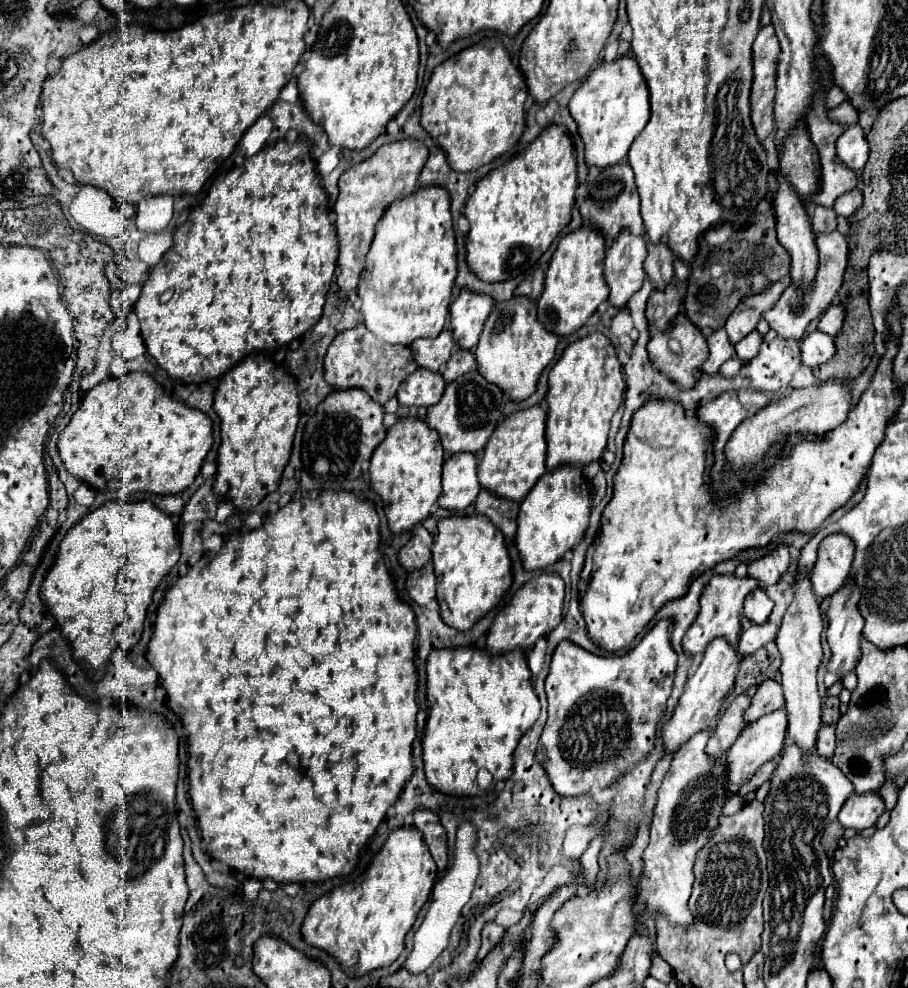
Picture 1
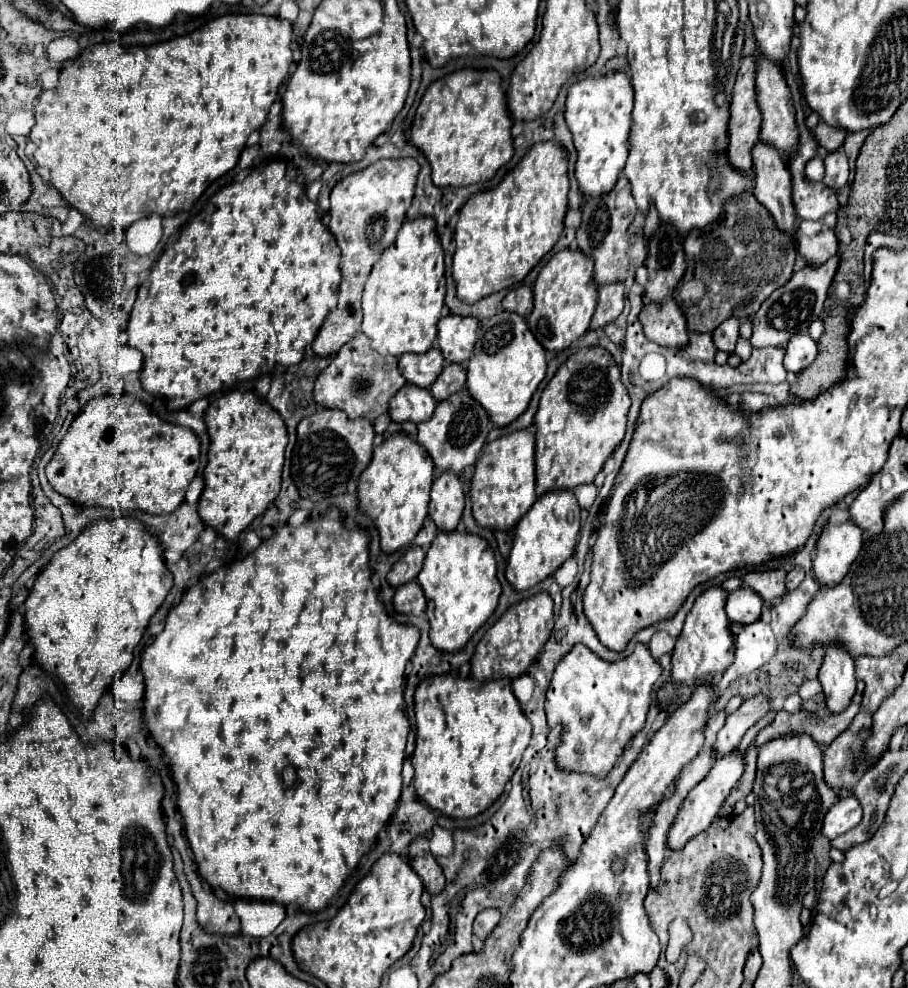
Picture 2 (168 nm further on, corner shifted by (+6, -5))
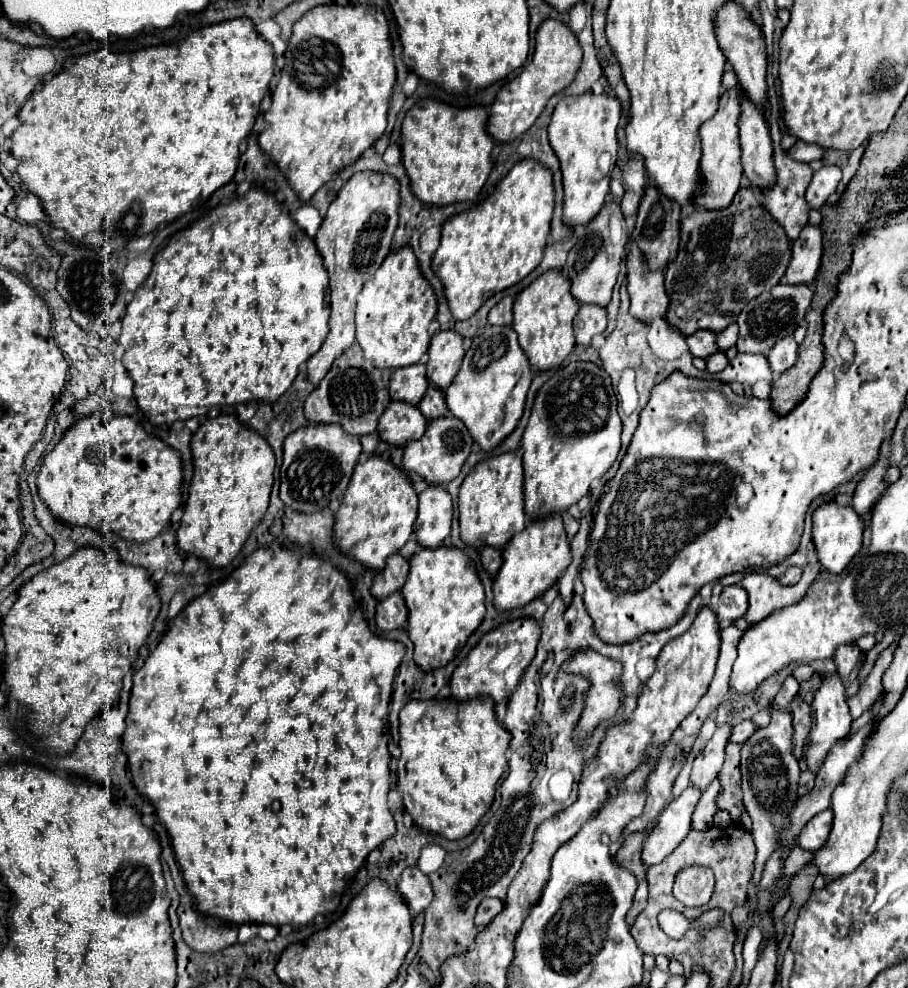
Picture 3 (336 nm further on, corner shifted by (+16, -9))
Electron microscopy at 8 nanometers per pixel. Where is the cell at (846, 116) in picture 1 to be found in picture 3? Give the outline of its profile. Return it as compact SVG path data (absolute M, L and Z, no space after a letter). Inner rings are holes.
M796 141L794 147L790 147L786 151L788 157L792 157L794 161L800 161L800 163L810 163L814 159L822 159L824 155L824 149L816 147L816 145L810 145L810 143L802 143L802 141Z

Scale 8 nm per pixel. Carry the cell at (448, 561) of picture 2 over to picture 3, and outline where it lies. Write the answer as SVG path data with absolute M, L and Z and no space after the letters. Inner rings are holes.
M454 547L422 549L410 559L410 573L402 587L408 607L406 633L414 643L414 661L422 671L448 665L484 619L484 587L470 557Z

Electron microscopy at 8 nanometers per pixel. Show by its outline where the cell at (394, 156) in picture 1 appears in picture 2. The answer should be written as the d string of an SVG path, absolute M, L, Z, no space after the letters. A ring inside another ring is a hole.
M414 157L378 159L366 169L344 177L332 189L330 231L336 237L338 247L342 251L342 259L340 259L342 281L338 291L338 303L330 311L330 315L326 317L324 325L320 327L314 339L314 345L312 345L314 353L334 355L342 343L350 341L360 331L362 287L372 271L372 265L378 261L382 251L396 239L396 233L406 219L406 211L414 197L418 171L420 171L420 165Z

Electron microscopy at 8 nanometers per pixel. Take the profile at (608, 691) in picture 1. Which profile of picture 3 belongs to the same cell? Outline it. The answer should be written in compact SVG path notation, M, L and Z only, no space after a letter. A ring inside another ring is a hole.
M578 651L574 653L574 657L570 661L564 663L564 671L568 673L580 673L584 677L590 679L592 683L592 689L588 693L588 705L582 713L582 719L576 727L576 737L578 737L578 743L592 733L592 729L598 725L598 723L604 723L608 719L612 719L616 715L616 709L618 709L618 699L620 699L620 685L616 681L616 677L620 677L620 663L608 659L608 657L602 657L600 653L596 651Z

